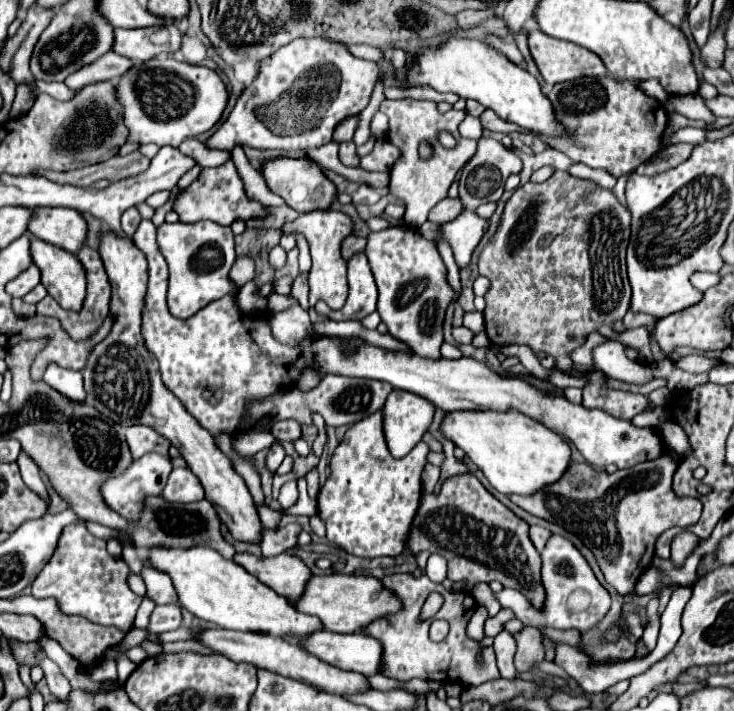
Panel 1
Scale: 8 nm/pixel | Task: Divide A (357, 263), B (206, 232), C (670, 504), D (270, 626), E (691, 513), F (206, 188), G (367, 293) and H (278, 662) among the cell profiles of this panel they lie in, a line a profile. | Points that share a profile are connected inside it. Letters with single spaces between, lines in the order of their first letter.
A G
B
C E
D
F
H

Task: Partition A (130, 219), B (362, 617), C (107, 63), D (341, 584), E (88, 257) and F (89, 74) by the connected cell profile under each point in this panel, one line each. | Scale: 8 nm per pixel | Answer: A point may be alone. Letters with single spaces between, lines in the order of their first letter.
A
B D
C F
E

